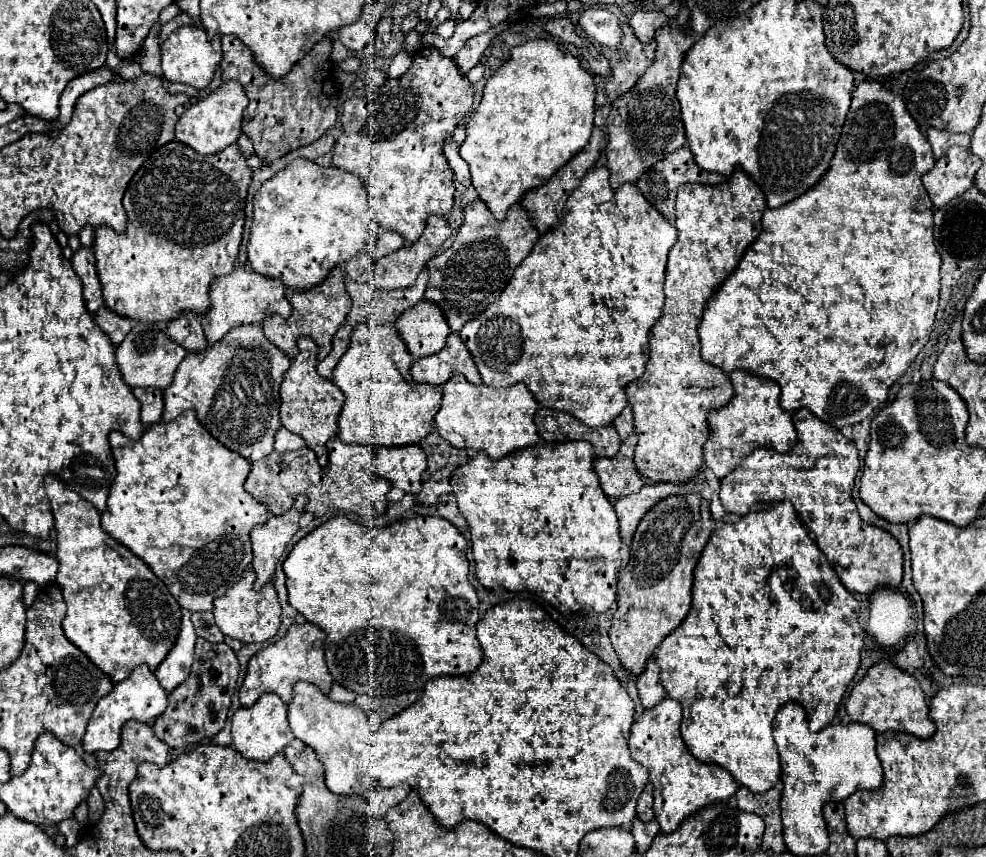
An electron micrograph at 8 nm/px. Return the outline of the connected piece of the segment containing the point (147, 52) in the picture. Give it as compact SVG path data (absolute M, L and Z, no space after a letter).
M156 22L148 34L148 38L144 40L144 54L140 58L136 58L136 62L142 66L144 72L160 76L162 68L160 68L160 48L158 48L158 34L160 34L160 22Z

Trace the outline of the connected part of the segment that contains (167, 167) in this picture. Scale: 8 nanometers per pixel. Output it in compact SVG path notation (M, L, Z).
M176 140L156 150L136 172L124 194L124 208L128 214L126 234L116 234L114 230L108 230L108 226L96 228L94 232L96 270L106 306L114 314L140 322L170 322L184 312L198 316L208 312L210 282L230 274L238 258L250 180L252 170L236 144L212 158L200 158L200 154L188 150L188 146L180 146Z

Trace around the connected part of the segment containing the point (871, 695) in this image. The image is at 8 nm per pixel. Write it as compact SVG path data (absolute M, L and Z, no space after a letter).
M886 660L874 664L866 672L866 676L852 688L846 702L846 712L852 722L868 724L870 728L874 728L876 734L906 732L916 738L930 738L934 734L934 724L928 718L926 696L918 680Z

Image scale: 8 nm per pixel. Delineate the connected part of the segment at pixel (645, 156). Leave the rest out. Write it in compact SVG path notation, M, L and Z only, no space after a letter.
M656 34L656 60L640 82L612 104L608 116L608 170L612 190L626 182L638 182L638 178L658 160L666 158L674 150L686 144L684 124L680 118L680 102L676 98L676 84L680 78L680 64L692 46L690 34Z

